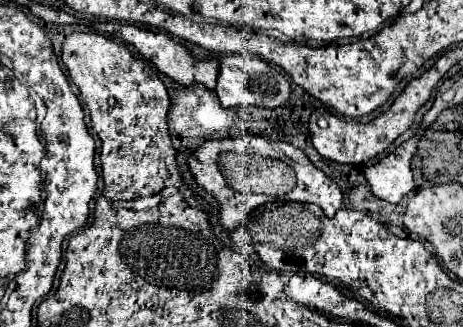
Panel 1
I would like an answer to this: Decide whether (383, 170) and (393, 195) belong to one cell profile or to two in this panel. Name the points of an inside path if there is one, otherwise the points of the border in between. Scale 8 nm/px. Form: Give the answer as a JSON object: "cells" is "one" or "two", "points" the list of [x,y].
{"cells":"one","points":[[384,184]]}

